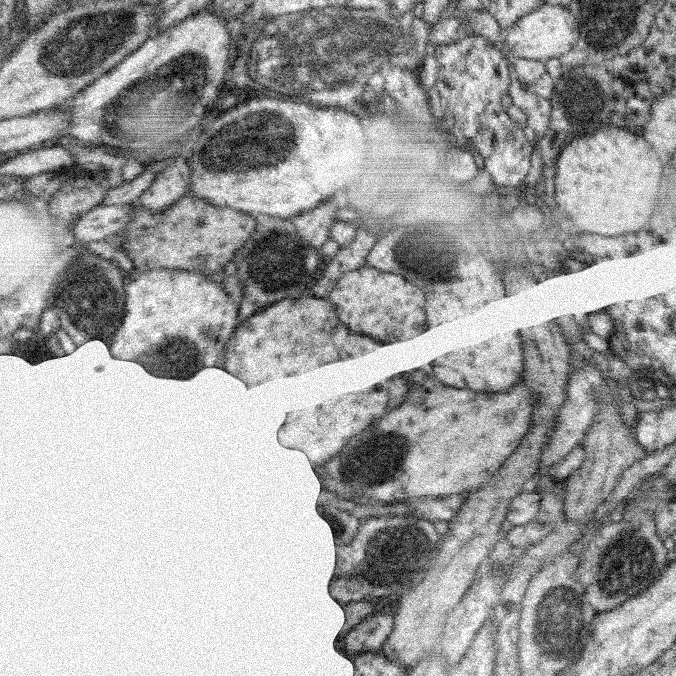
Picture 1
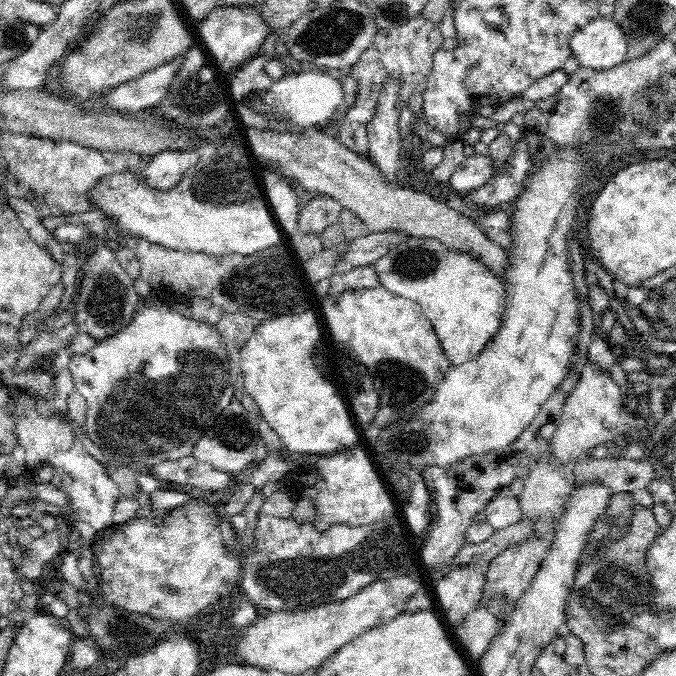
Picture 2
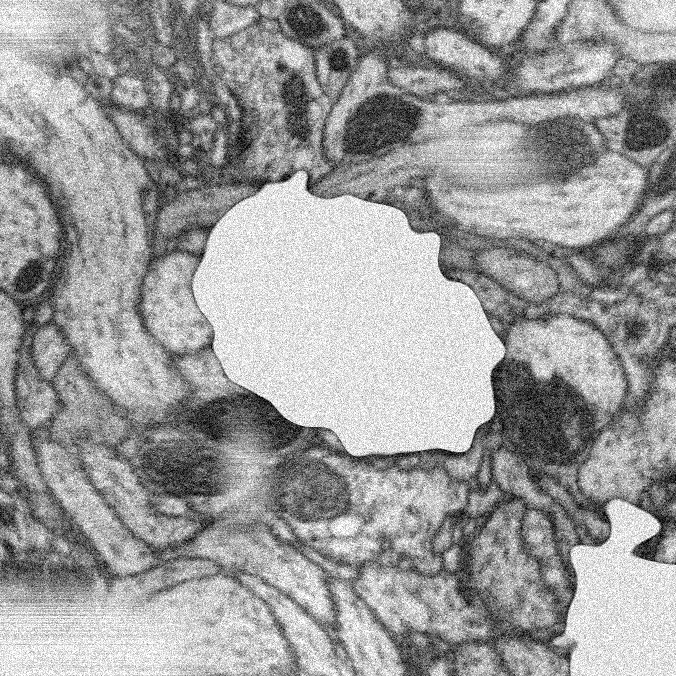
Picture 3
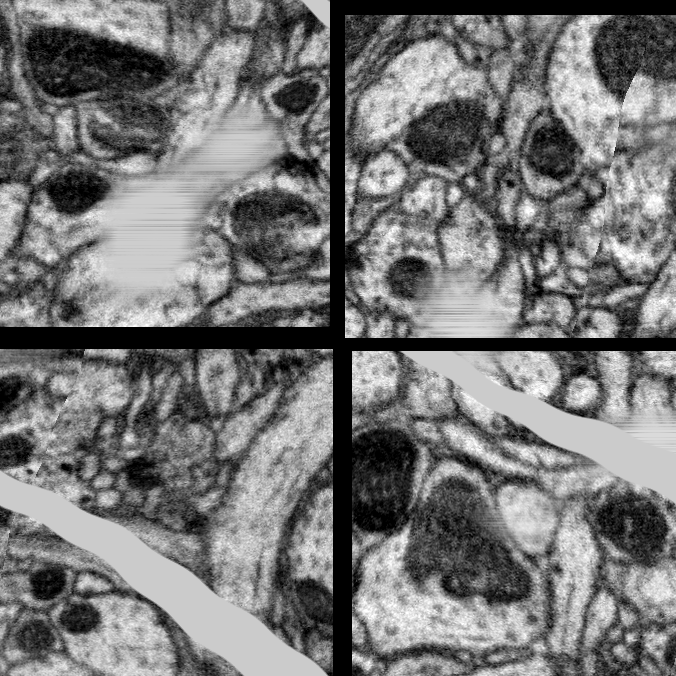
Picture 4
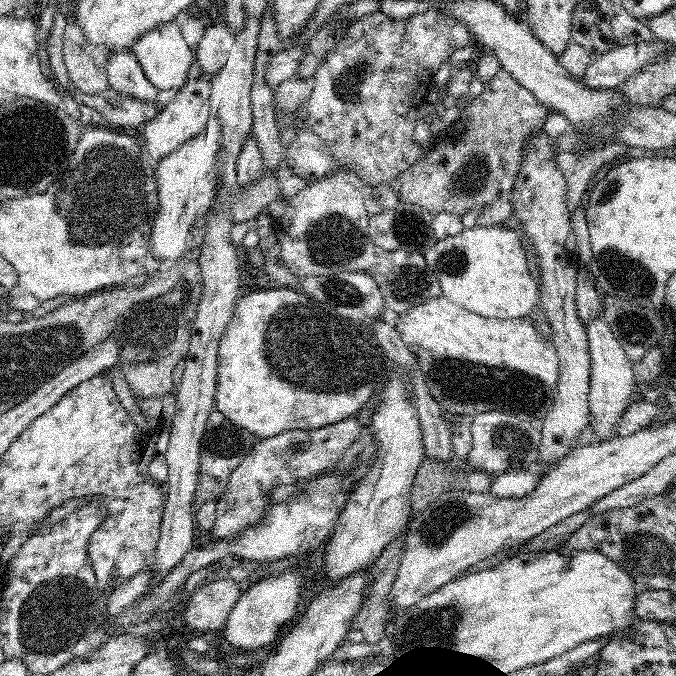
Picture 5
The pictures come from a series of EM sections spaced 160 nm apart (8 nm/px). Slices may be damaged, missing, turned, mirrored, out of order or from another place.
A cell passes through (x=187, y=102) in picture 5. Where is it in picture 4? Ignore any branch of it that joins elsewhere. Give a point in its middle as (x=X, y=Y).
(x=529, y=517)

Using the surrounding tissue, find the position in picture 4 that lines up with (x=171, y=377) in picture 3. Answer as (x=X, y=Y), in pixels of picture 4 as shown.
(x=134, y=29)

